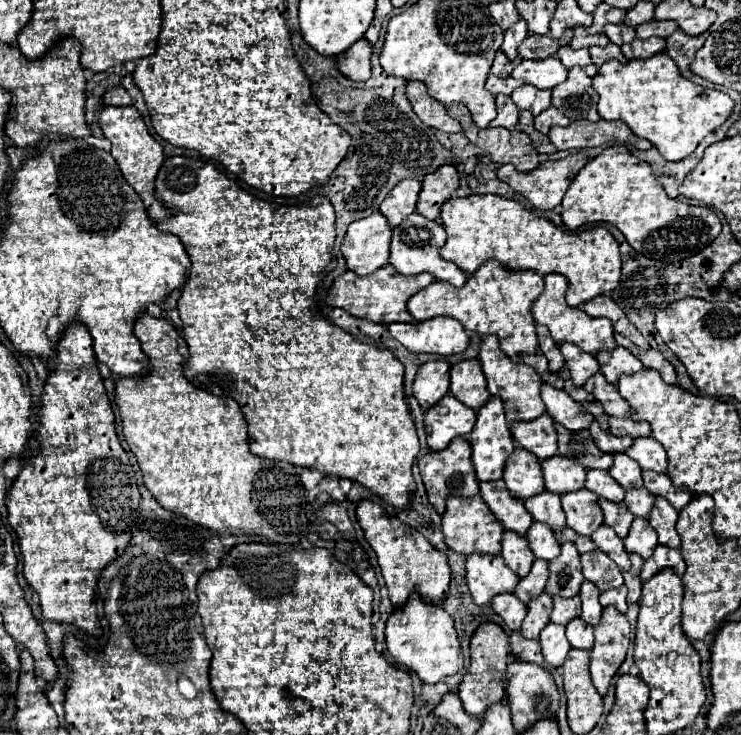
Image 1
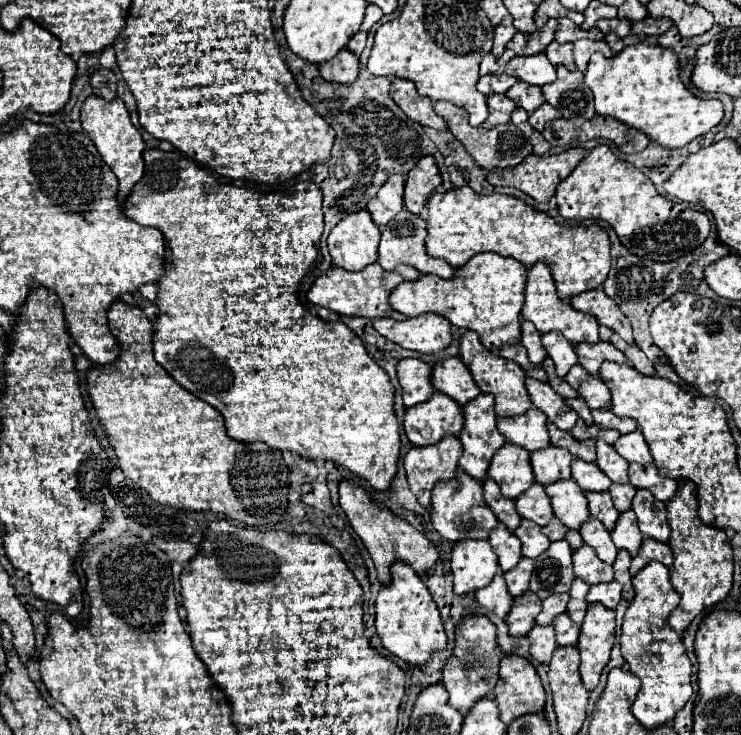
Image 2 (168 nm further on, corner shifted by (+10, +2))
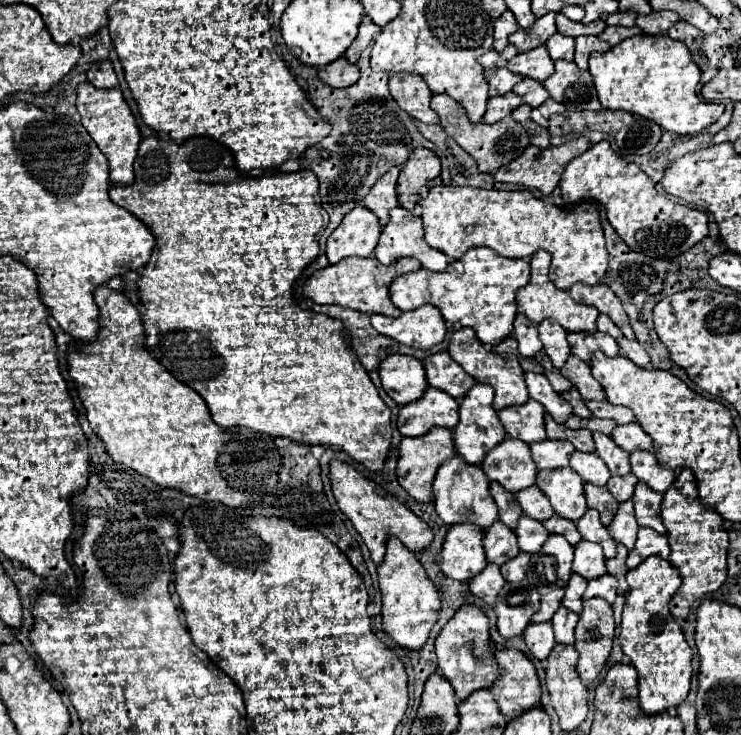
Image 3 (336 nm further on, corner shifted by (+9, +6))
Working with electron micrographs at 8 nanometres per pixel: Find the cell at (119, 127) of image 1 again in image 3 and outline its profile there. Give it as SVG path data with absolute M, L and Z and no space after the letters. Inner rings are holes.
M85 82L77 88L77 110L81 114L81 124L85 126L89 136L95 140L99 150L109 160L109 170L111 170L109 178L111 178L111 182L121 184L121 186L133 184L133 180L135 180L133 160L135 160L137 150L139 150L141 134L139 134L135 116L131 114L121 90L119 88L97 90L89 82Z

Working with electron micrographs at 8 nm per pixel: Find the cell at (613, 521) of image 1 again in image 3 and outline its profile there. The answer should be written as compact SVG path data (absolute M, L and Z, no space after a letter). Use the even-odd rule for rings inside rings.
M585 484L585 496L587 496L589 508L599 510L601 522L605 526L609 526L615 512L617 512L617 508L619 508L617 500L609 494L609 490L605 486L593 486L593 484Z

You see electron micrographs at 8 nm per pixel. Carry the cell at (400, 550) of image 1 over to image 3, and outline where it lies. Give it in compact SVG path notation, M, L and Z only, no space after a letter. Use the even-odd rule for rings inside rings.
M331 460L329 476L331 476L331 488L339 504L339 510L353 522L355 530L361 534L365 546L369 548L371 560L375 564L381 564L381 560L385 558L385 544L391 536L399 538L405 544L405 548L411 552L421 552L429 548L429 544L433 542L433 530L397 498L383 494L375 482L359 474L351 464L341 460Z

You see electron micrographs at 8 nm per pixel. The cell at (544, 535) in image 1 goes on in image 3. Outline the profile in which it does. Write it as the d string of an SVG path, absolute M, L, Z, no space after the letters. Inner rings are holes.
M529 516L519 518L519 526L517 526L515 534L519 540L519 548L523 552L529 552L529 554L541 550L545 540L549 538L549 532L545 530L545 526L541 522L529 518Z

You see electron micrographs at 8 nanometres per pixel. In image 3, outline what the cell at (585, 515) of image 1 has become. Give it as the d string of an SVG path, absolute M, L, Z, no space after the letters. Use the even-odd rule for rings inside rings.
M569 466L539 472L537 486L551 498L551 506L561 518L577 522L587 512L583 480Z

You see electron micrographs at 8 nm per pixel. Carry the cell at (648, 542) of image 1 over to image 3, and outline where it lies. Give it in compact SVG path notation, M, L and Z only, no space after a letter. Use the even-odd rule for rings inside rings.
M631 500L619 504L619 510L617 510L617 514L615 514L615 518L613 518L613 522L609 524L607 530L609 530L609 534L613 536L615 542L623 544L627 550L633 550L639 524L637 524Z

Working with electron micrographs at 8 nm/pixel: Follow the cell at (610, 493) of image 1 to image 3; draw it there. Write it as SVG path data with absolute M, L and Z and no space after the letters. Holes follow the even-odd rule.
M573 452L571 468L581 476L583 482L589 482L589 484L595 484L595 486L605 486L609 476L611 476L605 462L597 454Z

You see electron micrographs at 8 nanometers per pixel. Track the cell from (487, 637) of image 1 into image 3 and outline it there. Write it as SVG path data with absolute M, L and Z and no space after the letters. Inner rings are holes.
M463 604L457 614L445 624L435 640L435 654L441 674L451 682L459 700L465 700L475 690L491 688L499 676L495 648L489 636L489 618L475 604Z

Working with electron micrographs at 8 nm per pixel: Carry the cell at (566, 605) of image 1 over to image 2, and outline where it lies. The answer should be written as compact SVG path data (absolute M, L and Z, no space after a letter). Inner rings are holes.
M550 594L544 602L542 602L542 612L536 618L536 624L552 624L552 620L566 612L566 604L568 604L568 594Z

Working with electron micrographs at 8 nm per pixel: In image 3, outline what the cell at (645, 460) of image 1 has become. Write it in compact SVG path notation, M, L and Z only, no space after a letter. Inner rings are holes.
M633 422L633 424L625 424L625 426L617 426L611 434L611 438L615 440L615 444L619 448L623 448L625 452L635 452L635 450L653 450L653 442L651 438L643 432L643 428Z

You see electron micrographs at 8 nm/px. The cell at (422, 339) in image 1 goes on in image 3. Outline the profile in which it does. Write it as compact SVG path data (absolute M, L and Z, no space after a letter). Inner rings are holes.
M425 304L411 312L403 312L399 318L375 314L371 316L371 326L379 334L421 350L429 350L439 344L447 332L441 312L431 304Z

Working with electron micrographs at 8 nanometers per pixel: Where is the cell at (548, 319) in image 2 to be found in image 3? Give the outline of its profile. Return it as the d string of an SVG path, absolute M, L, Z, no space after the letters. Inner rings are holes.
M539 250L531 256L531 280L525 288L521 288L517 292L517 304L521 306L521 312L525 312L533 324L539 324L543 322L545 318L549 320L555 320L559 322L567 332L585 332L585 334L593 334L597 332L595 328L595 320L599 316L597 308L593 306L583 306L583 304L577 304L567 290L559 290L553 286L553 282L549 280L547 276L547 270L549 270L549 254L545 254L545 250Z

